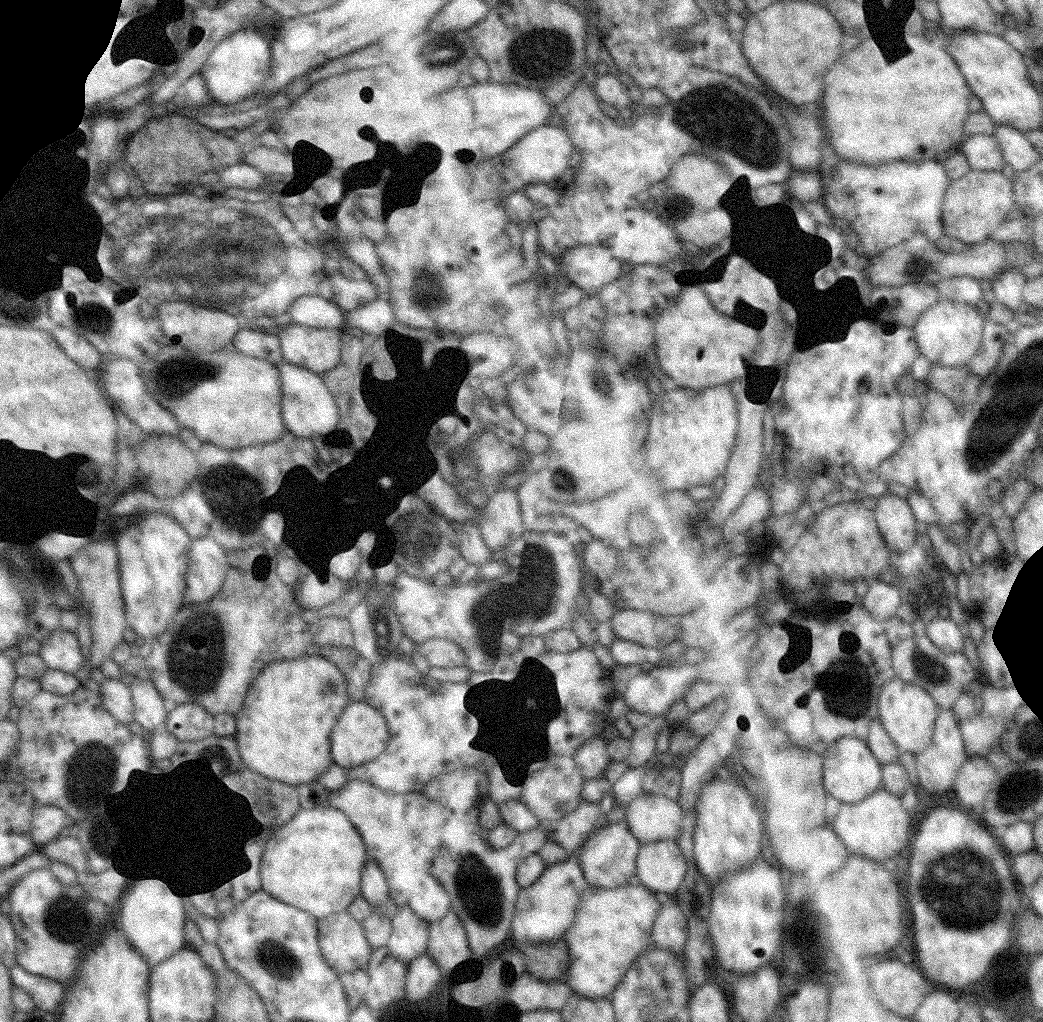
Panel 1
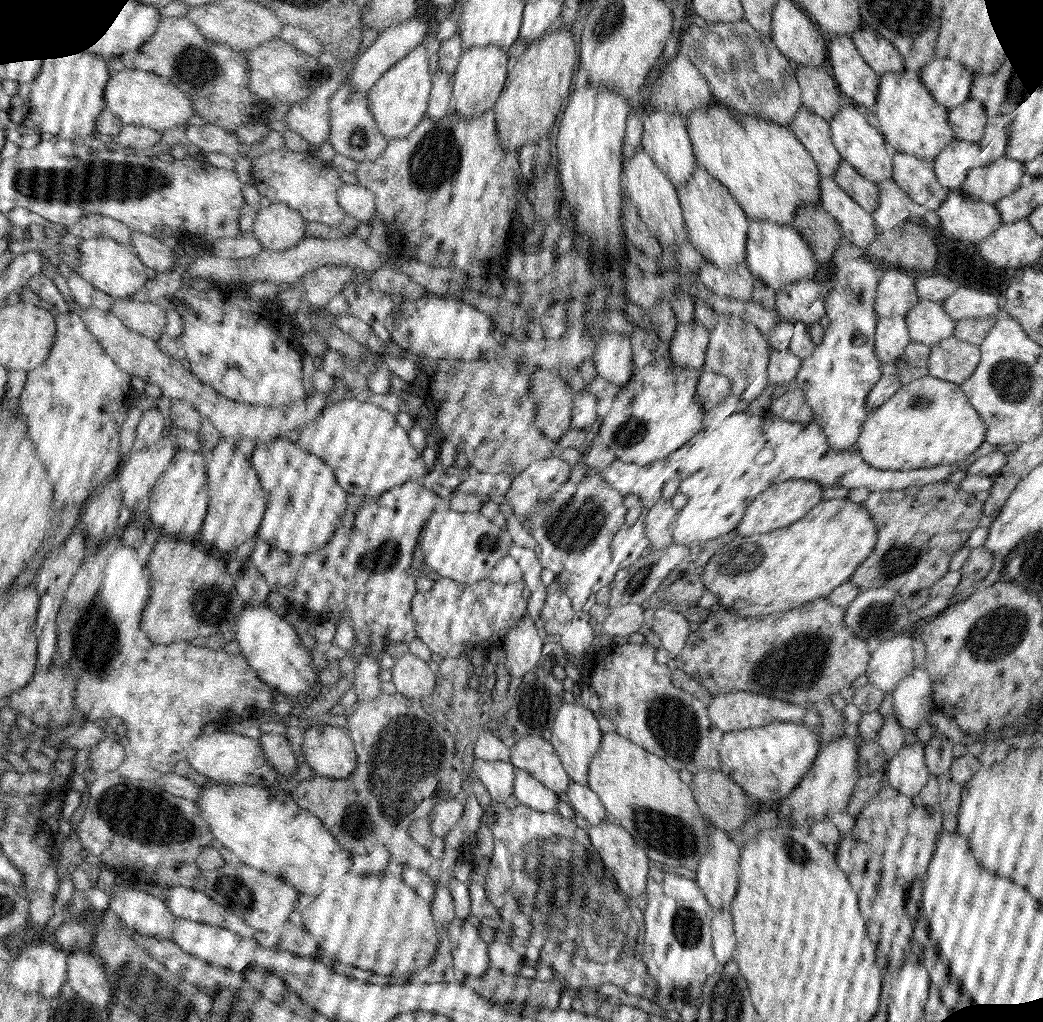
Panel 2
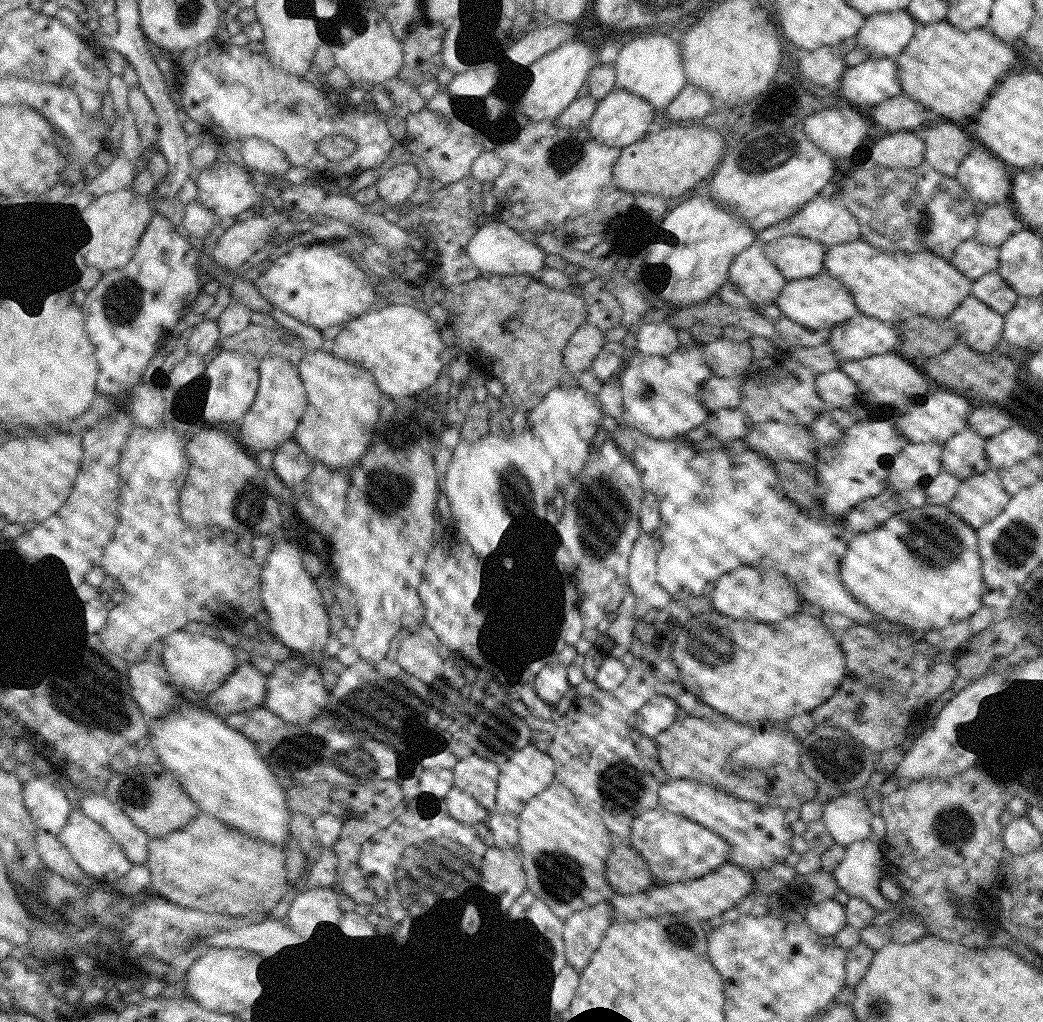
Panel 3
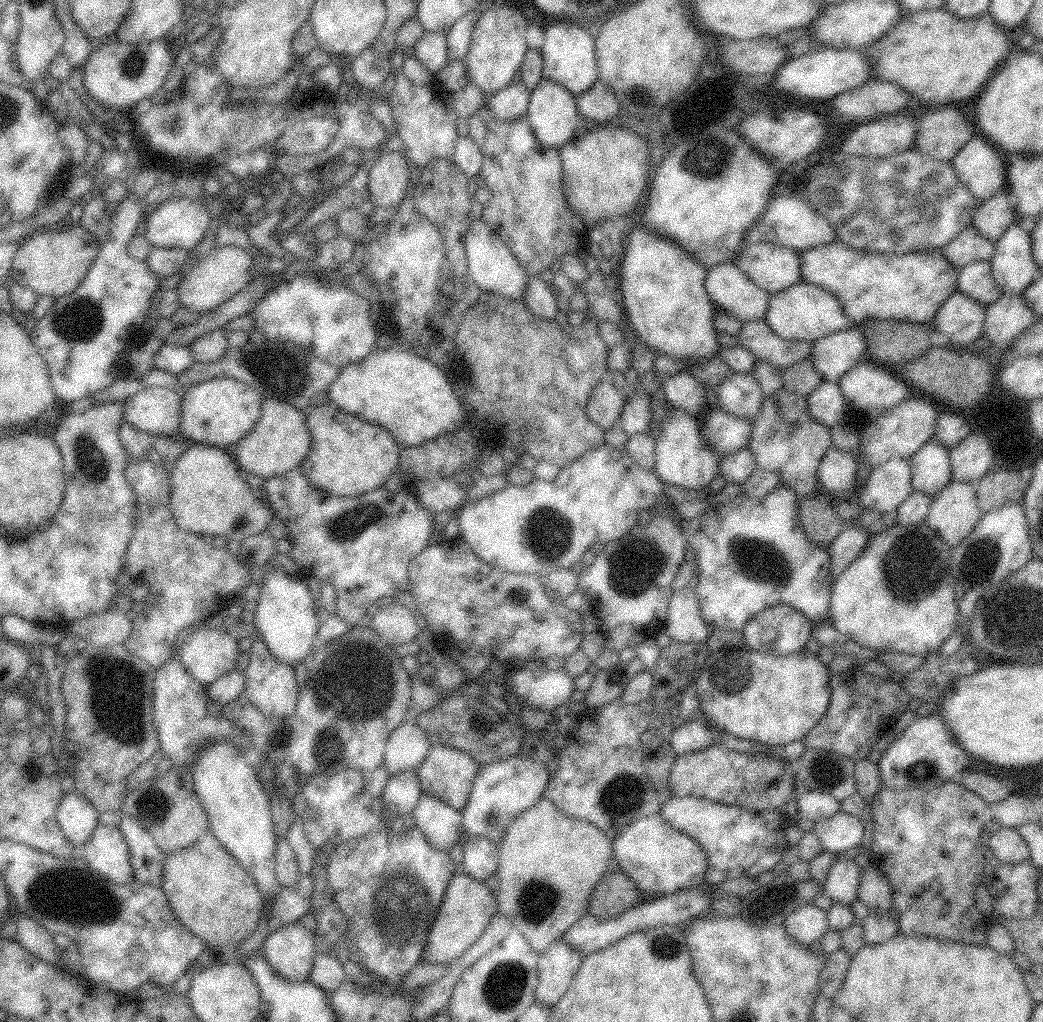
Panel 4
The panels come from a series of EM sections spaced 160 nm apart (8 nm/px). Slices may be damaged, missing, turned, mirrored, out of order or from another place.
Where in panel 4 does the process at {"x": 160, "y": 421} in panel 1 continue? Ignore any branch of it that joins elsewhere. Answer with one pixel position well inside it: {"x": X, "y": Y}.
{"x": 557, "y": 964}

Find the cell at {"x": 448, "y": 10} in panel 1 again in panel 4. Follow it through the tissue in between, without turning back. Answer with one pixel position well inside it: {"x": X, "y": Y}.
{"x": 147, "y": 861}

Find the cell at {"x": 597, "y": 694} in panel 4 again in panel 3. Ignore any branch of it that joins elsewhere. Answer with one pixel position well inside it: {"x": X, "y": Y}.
{"x": 617, "y": 638}

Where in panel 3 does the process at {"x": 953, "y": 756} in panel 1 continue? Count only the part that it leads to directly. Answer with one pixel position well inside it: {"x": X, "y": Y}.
{"x": 528, "y": 48}

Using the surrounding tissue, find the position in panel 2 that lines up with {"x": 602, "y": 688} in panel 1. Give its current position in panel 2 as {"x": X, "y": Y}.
{"x": 630, "y": 392}

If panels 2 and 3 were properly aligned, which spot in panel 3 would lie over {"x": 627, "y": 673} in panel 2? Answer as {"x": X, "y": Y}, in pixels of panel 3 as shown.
{"x": 596, "y": 728}

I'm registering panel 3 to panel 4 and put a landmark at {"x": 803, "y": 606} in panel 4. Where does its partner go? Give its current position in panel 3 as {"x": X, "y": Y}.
{"x": 801, "y": 576}

